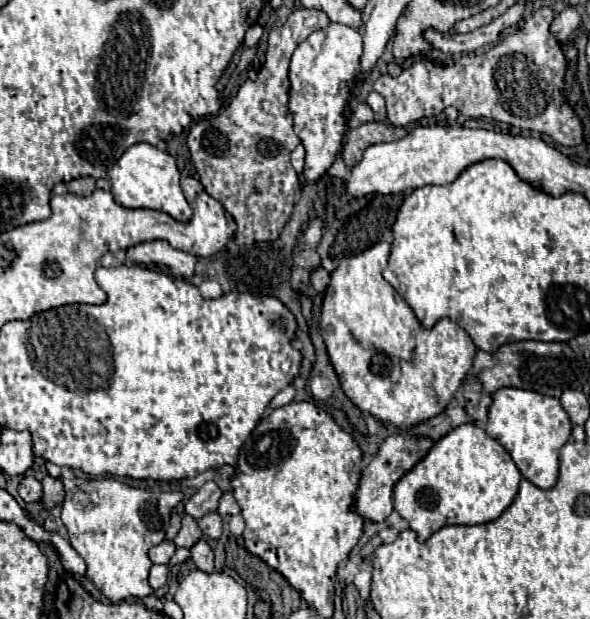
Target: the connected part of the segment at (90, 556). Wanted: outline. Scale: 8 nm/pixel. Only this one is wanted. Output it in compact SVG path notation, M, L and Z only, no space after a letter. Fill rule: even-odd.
M64 478L66 498L62 504L62 522L68 530L72 548L86 562L86 578L110 600L152 595L148 570L152 566L148 548L166 538L166 524L174 506L182 500L180 492L148 492L132 488L114 478Z

